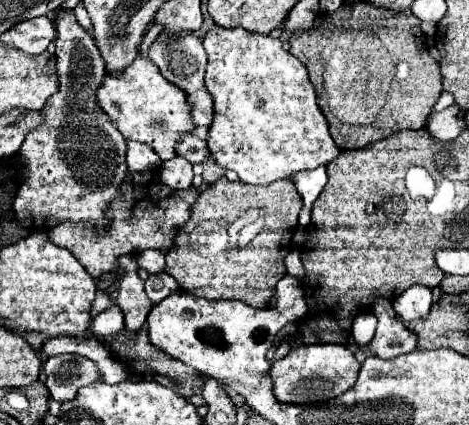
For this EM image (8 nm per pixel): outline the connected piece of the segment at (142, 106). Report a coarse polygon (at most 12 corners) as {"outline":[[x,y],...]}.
{"outline":[[137,56],[97,90],[125,140],[163,162],[195,128],[185,92]]}

